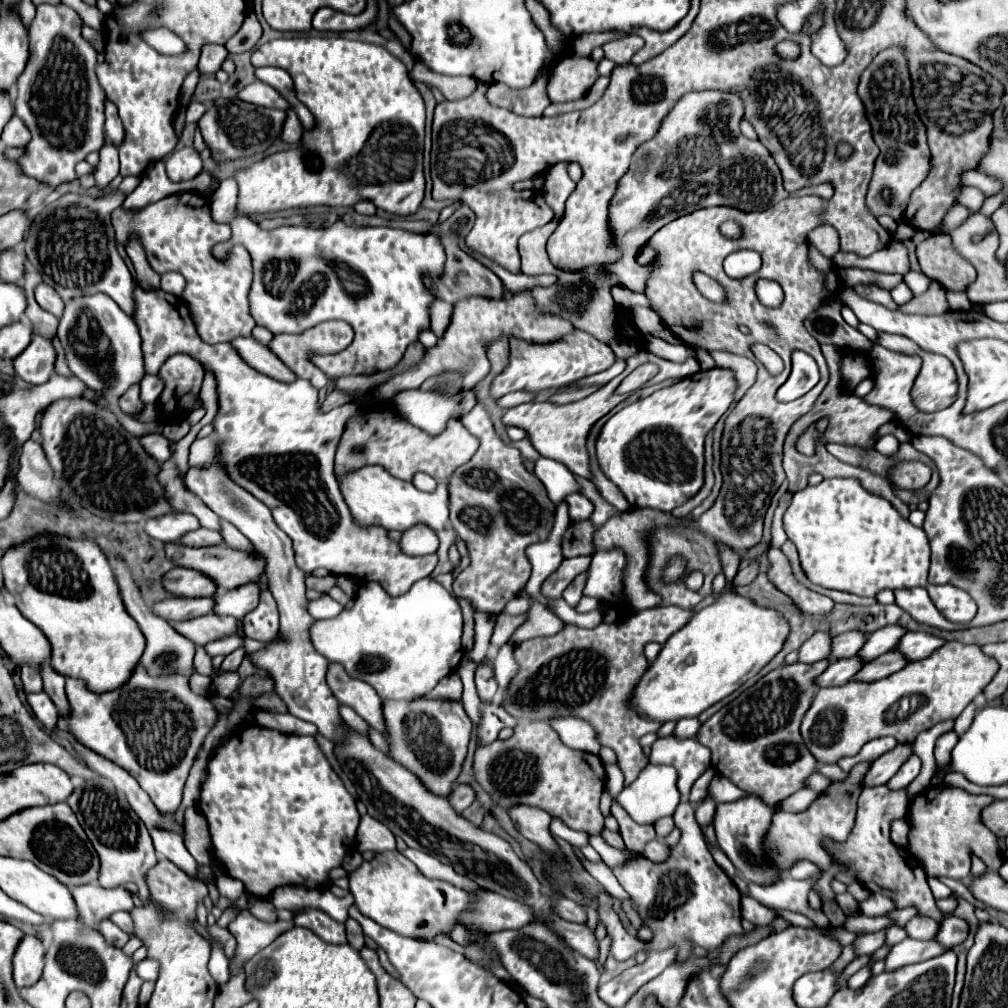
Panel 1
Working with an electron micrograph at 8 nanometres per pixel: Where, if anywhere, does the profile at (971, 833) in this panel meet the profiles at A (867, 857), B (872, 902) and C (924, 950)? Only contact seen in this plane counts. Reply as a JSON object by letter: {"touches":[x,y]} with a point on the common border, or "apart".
{"A":{"touches":[918,862]},"B":"apart","C":"apart"}

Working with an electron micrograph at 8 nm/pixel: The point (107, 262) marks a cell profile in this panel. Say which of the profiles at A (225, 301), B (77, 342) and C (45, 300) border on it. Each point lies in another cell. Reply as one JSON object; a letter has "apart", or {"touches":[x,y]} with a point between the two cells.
{"A":{"touches":[111,222]},"B":{"touches":[103,294]},"C":{"touches":[54,290]}}

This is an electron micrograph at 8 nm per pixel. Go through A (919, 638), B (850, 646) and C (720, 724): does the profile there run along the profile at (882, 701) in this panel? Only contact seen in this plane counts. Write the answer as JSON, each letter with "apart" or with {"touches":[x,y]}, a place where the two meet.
{"A":{"touches":[928,655]},"B":"apart","C":{"touches":[801,734]}}

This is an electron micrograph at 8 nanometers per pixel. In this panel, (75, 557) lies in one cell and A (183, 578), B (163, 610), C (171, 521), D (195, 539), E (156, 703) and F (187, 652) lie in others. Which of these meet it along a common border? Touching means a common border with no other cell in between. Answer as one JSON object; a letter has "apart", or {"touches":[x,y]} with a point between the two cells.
{"A":"apart","B":"apart","C":"apart","D":"apart","E":{"touches":[106,691]},"F":{"touches":[137,625]}}

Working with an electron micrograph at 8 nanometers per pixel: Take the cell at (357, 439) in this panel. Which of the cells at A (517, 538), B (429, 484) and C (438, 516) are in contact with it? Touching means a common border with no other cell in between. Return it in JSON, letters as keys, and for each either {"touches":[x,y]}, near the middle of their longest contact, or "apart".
{"A":{"touches":[473,454]},"B":{"touches":[425,473]},"C":{"touches":[380,466]}}

